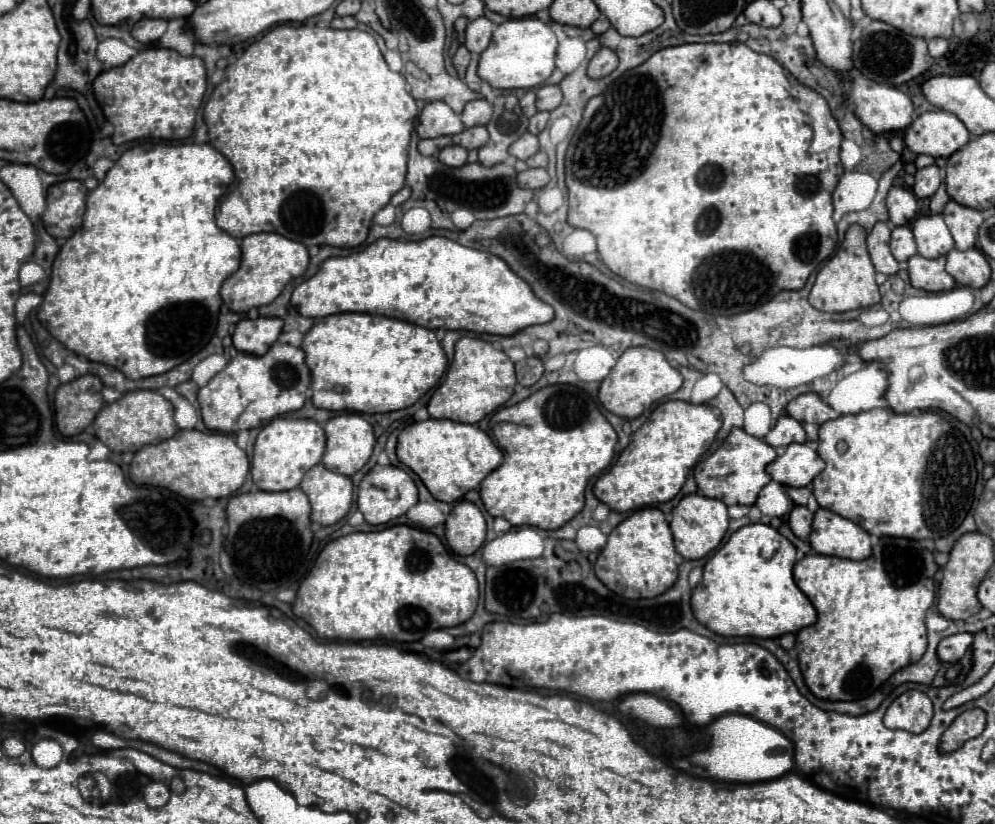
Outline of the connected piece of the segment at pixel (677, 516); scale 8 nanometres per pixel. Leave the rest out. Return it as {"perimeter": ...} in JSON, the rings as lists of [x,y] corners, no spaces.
{"perimeter":[[[701,494],[683,496],[681,502],[675,506],[675,510],[671,512],[669,526],[671,526],[671,532],[673,532],[675,548],[683,558],[687,558],[687,560],[703,558],[721,544],[721,540],[727,532],[727,526],[729,526],[727,506],[717,498],[707,498],[707,496],[701,496]]]}

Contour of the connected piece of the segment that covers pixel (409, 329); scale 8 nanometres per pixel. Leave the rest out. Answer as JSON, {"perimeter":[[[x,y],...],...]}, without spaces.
{"perimeter":[[[333,314],[317,320],[305,334],[301,348],[307,354],[307,366],[311,368],[313,404],[333,412],[393,412],[413,406],[427,390],[439,384],[447,356],[435,338],[435,332],[411,322],[377,316],[377,314]]]}

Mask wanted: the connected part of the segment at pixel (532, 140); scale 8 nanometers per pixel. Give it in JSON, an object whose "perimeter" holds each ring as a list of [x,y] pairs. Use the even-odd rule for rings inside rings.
{"perimeter":[[[525,132],[517,142],[513,142],[513,146],[509,148],[509,154],[519,158],[519,160],[527,160],[529,156],[533,156],[539,150],[539,140],[535,134]]]}

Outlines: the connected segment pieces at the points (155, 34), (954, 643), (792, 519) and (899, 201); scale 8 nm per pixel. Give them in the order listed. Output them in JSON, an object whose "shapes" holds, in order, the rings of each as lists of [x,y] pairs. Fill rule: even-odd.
{"shapes":[[[[143,18],[143,20],[139,20],[139,22],[133,26],[131,34],[133,34],[135,40],[139,40],[139,42],[143,42],[143,44],[149,44],[149,42],[161,38],[165,30],[167,30],[167,22],[165,22],[165,20]]],[[[967,632],[943,638],[937,646],[939,662],[951,662],[951,664],[959,662],[965,656],[965,652],[969,650],[971,642],[973,642],[973,634],[967,634]]],[[[795,506],[789,512],[789,526],[797,538],[807,538],[811,534],[811,522],[813,522],[813,512],[809,512],[805,506]]],[[[893,186],[887,196],[887,208],[891,216],[889,218],[891,226],[907,226],[915,220],[915,214],[917,214],[915,194],[901,186]]]]}

